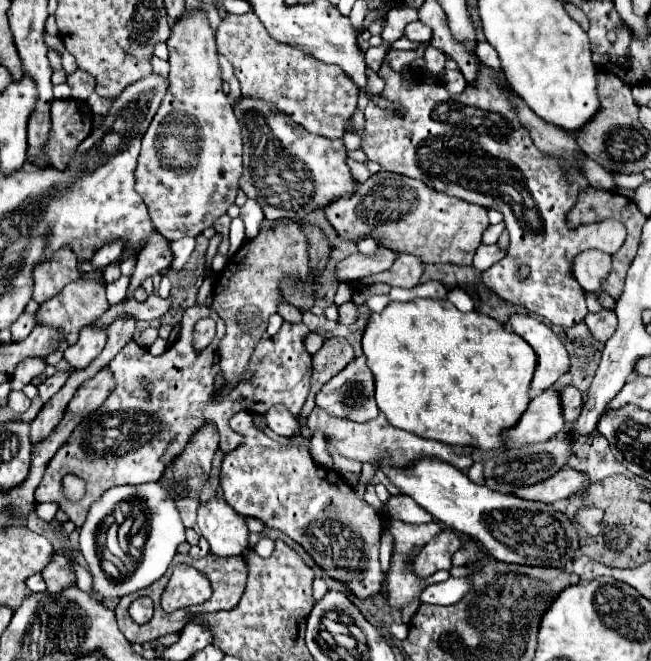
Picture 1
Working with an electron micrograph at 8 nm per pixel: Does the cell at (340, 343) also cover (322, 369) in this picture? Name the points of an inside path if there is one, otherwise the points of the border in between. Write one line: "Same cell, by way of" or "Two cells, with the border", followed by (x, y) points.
Same cell, by way of (319, 367)

